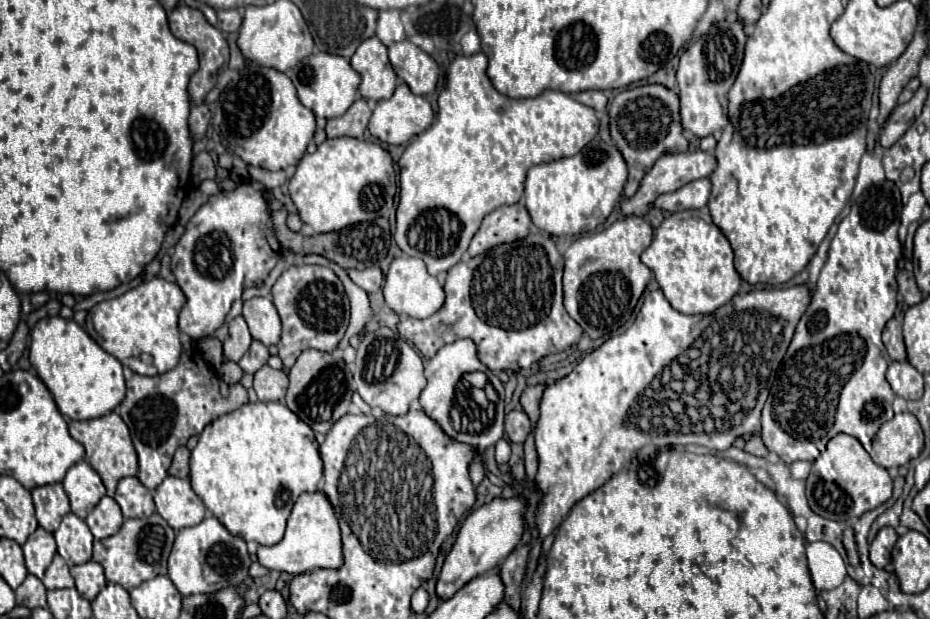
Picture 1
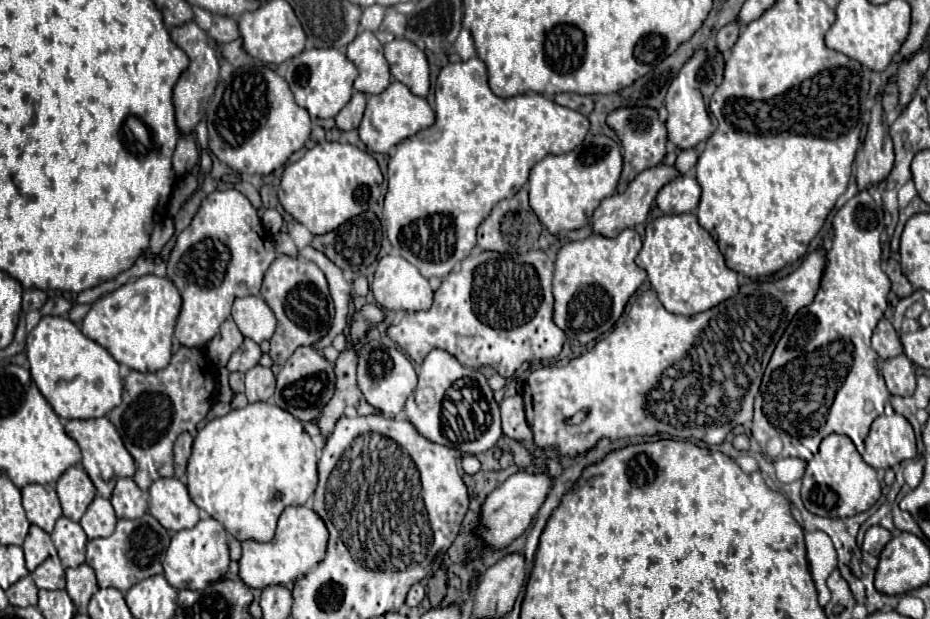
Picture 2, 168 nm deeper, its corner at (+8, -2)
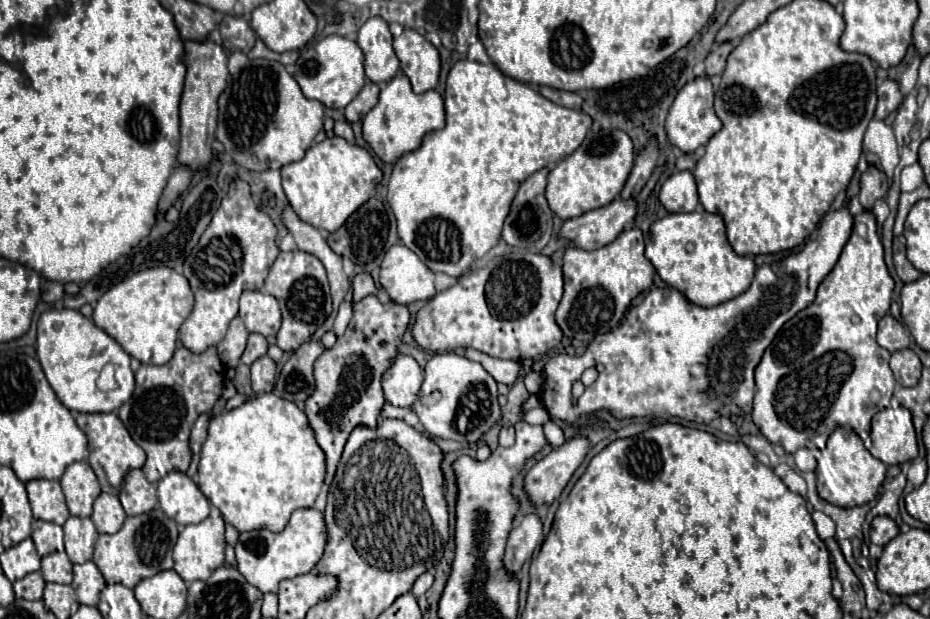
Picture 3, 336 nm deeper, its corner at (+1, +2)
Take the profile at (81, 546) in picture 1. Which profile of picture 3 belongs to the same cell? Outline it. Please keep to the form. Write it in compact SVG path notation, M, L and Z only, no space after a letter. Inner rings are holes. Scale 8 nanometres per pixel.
M70 516L64 524L64 544L66 544L66 554L70 562L84 564L92 560L96 538L98 538L98 532L90 518Z

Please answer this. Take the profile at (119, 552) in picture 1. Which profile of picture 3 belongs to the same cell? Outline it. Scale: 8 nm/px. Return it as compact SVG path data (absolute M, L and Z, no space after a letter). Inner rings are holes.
M154 508L152 512L126 518L124 526L116 534L100 534L92 560L108 584L124 584L134 588L140 580L172 568L172 548L176 538L178 524L160 508Z

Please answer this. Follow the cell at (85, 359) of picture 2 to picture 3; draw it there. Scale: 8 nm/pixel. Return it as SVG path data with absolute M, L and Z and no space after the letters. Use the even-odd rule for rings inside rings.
M52 308L52 310L46 310L40 320L38 320L38 342L36 342L36 354L38 354L38 360L44 368L44 374L50 382L50 386L54 388L58 400L68 408L68 410L74 410L74 412L114 412L118 410L124 402L130 400L132 392L134 392L134 372L130 370L130 356L122 350L122 346L112 338L108 336L102 328L98 328L90 318L82 316L78 310L70 310L70 308ZM104 364L118 364L120 368L116 370L116 380L118 380L118 388L112 390L110 394L108 392L102 392L96 388L96 378L102 370Z

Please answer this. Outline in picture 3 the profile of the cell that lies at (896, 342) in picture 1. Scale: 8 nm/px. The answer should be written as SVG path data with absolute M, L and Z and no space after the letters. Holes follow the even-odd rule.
M886 314L878 322L878 344L882 348L886 348L888 352L896 352L896 350L910 346L910 334L898 320L894 320L890 314Z

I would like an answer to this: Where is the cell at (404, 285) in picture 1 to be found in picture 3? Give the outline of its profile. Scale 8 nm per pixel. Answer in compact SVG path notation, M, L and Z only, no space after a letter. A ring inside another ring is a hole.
M394 244L380 266L380 284L398 304L430 300L436 294L434 272L404 244Z

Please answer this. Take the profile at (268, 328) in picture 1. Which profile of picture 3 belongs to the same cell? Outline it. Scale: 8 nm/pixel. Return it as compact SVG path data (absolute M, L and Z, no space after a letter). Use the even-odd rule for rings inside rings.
M242 292L240 296L240 318L248 332L258 332L262 336L276 334L280 328L280 306L274 296L264 292Z

